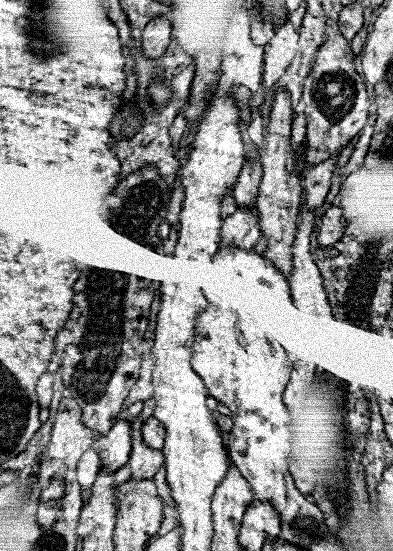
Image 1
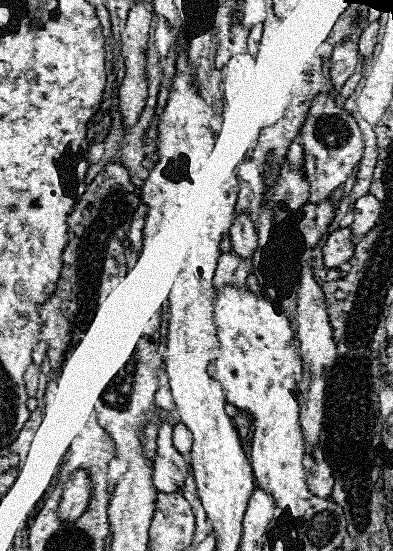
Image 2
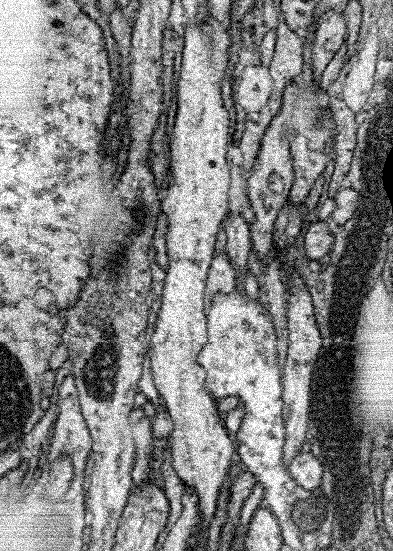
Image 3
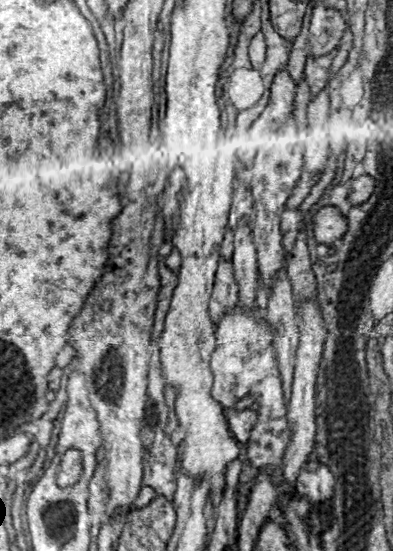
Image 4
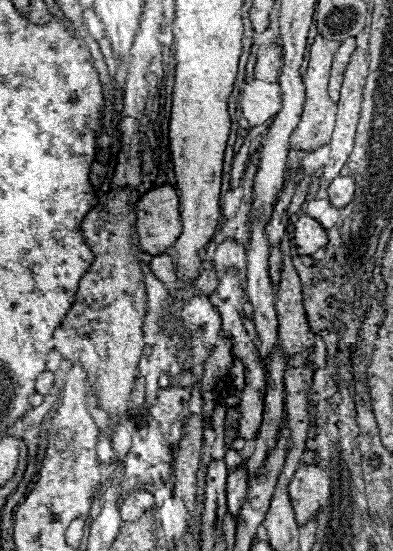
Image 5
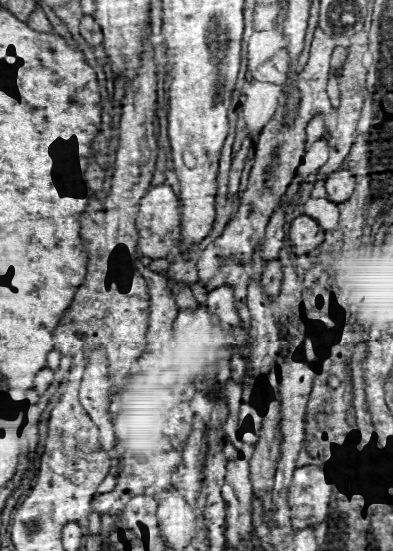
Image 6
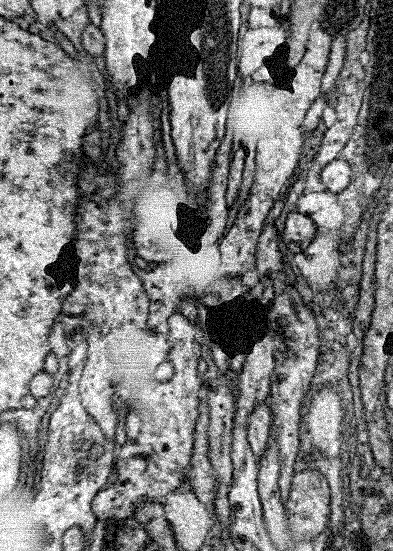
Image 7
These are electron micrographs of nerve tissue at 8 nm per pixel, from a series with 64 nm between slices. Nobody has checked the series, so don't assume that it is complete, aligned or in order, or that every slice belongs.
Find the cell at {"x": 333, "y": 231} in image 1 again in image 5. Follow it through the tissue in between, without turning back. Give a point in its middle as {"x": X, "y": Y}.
{"x": 309, "y": 236}

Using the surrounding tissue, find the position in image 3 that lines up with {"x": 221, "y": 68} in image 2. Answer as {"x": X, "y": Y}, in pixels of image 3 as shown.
{"x": 235, "y": 76}

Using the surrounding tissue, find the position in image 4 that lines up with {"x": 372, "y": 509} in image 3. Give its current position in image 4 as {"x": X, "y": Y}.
{"x": 383, "y": 518}

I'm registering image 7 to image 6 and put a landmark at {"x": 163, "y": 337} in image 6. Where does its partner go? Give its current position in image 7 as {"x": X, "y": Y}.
{"x": 160, "y": 333}

